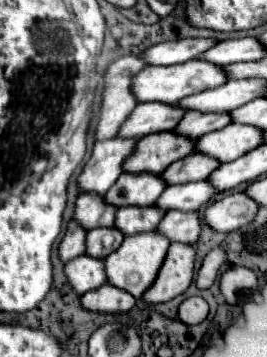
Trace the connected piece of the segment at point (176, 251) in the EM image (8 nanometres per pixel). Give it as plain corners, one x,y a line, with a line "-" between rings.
172,242
166,262
162,264
156,282
150,290
142,296
142,300
150,304
168,302
182,292
186,292
188,276
194,276
194,262
196,262
196,246
194,244
182,244

